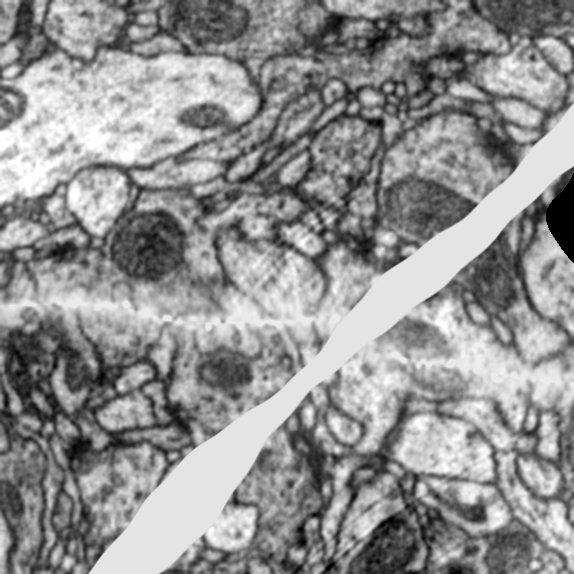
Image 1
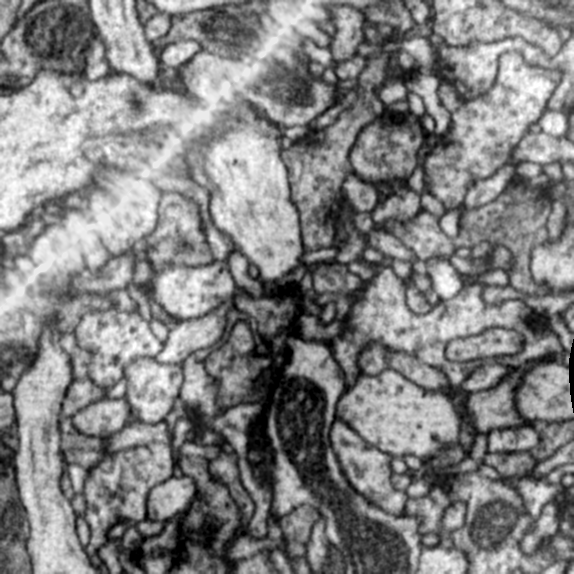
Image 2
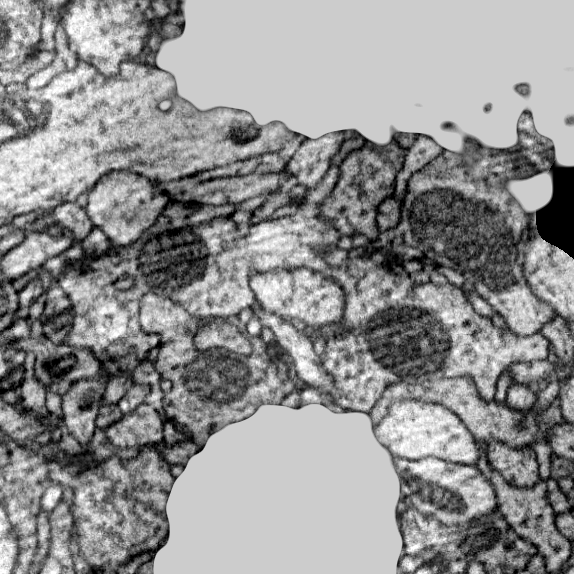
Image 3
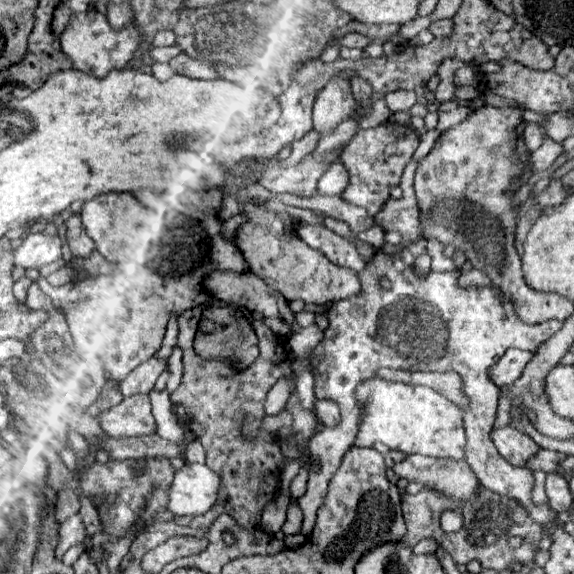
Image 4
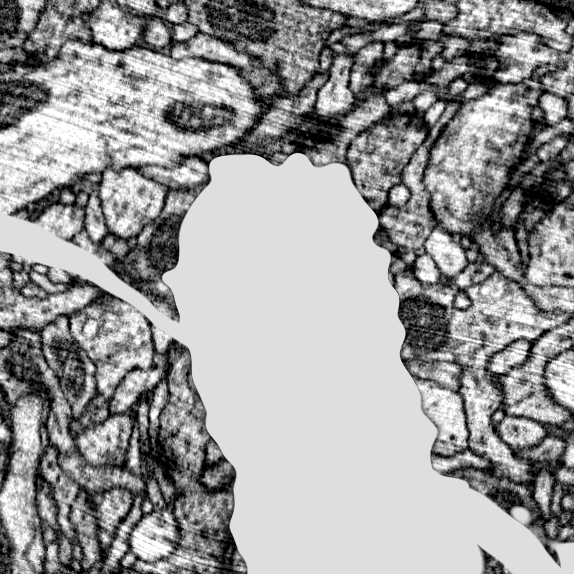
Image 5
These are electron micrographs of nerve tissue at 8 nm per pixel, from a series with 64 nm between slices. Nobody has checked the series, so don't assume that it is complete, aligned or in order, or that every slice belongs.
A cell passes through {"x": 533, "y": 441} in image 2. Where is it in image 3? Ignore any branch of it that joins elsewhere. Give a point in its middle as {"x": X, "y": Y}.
{"x": 518, "y": 467}

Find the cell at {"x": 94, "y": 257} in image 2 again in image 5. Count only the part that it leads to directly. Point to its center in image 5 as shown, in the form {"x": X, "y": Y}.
{"x": 95, "y": 223}

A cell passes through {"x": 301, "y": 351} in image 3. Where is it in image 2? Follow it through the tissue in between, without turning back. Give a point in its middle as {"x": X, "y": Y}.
{"x": 188, "y": 293}

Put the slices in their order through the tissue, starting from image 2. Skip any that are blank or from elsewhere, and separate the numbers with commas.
2, 5, 4, 1, 3

